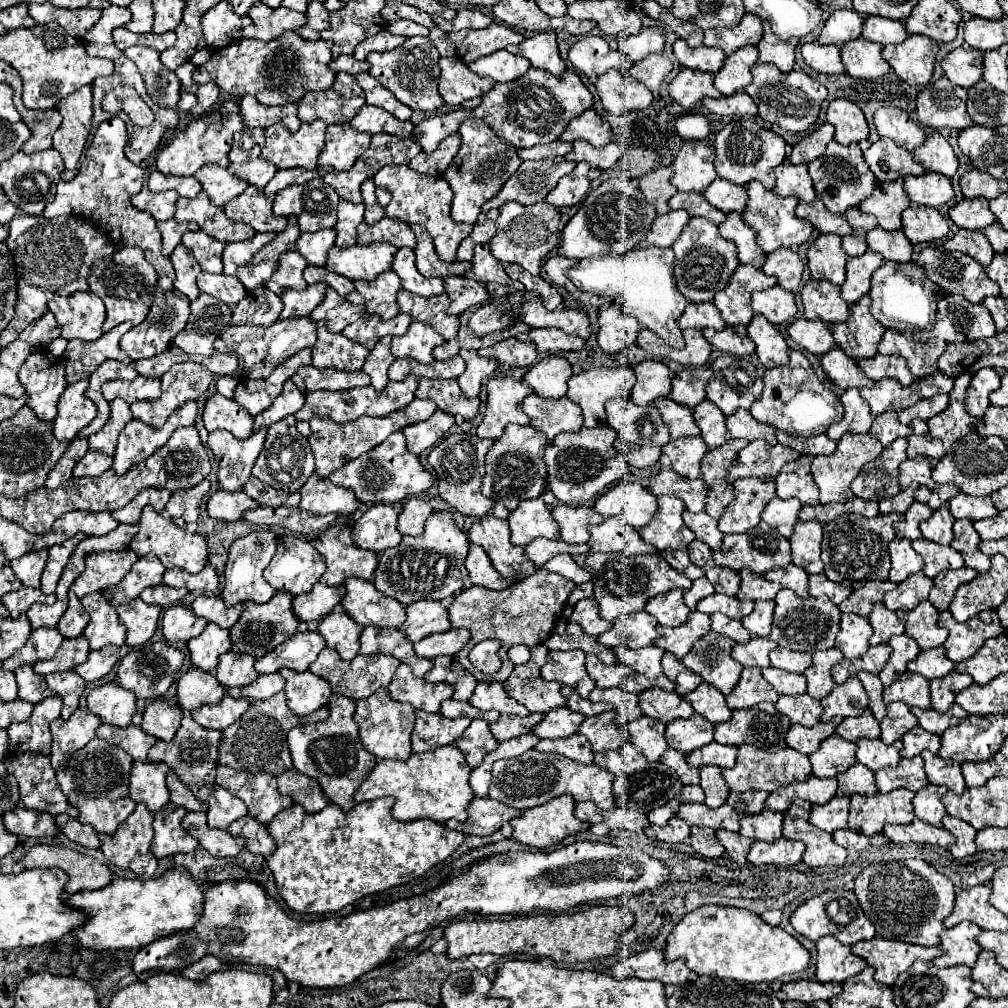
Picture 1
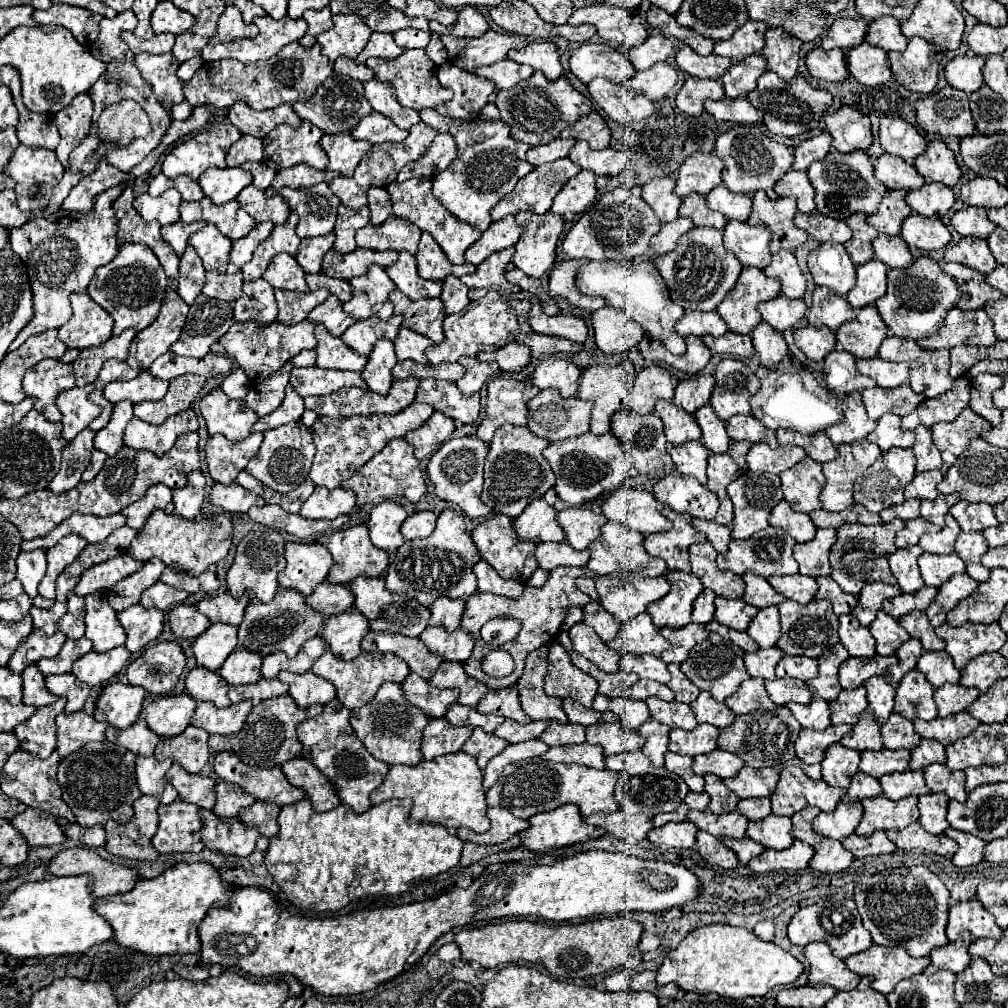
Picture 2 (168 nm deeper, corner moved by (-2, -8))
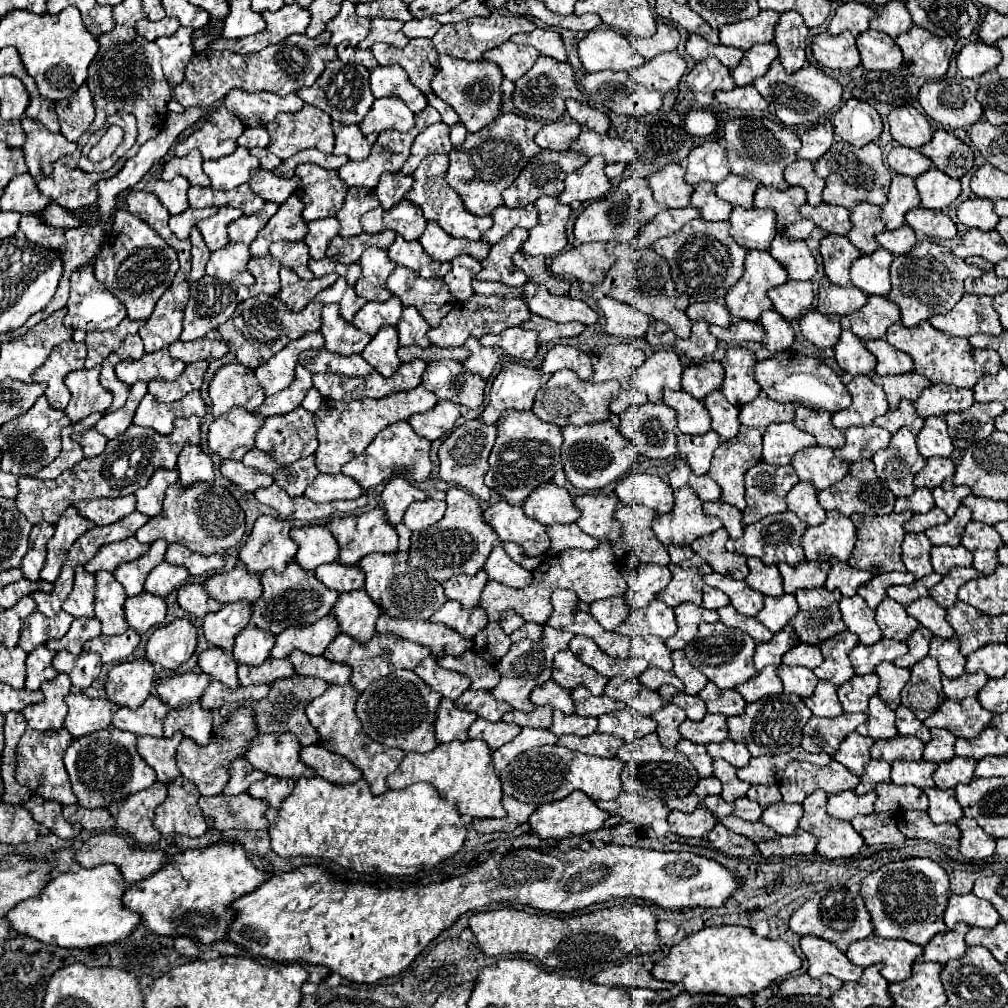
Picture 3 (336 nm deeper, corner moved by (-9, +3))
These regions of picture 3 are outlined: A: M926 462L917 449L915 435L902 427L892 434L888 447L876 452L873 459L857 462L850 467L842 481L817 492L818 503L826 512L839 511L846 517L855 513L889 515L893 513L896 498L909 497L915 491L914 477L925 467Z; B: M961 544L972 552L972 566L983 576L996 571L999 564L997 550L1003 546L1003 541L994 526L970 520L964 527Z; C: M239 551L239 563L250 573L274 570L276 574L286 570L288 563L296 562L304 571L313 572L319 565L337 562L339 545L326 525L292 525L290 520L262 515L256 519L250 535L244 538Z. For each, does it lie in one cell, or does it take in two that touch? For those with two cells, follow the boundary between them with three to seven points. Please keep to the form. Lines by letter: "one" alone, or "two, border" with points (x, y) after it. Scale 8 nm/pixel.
A: two, border (870, 460), (873, 462), (875, 474), (897, 497)
B: one
C: two, border (292, 525), (288, 534), (297, 546), (294, 555), (295, 561)

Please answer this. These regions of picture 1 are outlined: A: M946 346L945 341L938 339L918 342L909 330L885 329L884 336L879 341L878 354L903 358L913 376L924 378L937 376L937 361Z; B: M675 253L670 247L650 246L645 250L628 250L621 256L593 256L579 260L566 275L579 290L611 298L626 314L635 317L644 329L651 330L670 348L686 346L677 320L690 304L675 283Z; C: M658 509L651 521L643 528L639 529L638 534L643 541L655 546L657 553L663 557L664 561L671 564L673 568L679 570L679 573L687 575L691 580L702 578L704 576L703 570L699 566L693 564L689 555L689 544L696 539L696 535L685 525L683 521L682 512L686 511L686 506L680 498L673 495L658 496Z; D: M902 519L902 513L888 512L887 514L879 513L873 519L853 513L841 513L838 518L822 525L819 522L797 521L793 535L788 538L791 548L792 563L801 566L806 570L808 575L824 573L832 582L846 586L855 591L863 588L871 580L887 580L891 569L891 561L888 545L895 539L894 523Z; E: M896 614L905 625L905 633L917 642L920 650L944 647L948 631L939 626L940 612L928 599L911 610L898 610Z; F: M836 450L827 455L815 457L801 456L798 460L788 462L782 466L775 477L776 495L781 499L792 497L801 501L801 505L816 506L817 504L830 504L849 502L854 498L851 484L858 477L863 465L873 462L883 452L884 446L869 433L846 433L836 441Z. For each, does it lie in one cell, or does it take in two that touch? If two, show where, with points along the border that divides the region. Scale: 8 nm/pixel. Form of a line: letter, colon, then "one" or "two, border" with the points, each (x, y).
A: one
B: one
C: one
D: two, border (823, 525), (820, 558), (823, 563), (824, 572)
E: one
F: two, border (812, 457), (809, 469), (812, 480), (817, 486), (820, 502)

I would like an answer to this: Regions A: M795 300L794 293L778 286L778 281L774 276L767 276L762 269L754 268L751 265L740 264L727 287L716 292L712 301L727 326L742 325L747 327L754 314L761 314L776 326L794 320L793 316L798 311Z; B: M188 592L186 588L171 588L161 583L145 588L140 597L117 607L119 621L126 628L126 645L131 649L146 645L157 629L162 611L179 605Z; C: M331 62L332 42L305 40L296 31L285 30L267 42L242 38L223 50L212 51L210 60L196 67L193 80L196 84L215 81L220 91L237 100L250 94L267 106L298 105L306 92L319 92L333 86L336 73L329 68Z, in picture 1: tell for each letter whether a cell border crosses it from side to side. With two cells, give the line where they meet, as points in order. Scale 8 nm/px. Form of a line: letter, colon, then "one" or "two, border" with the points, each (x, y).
A: two, border (777, 285), (756, 290), (750, 296), (751, 309), (754, 313)
B: two, border (140, 596), (146, 603), (159, 605), (163, 609)
C: one

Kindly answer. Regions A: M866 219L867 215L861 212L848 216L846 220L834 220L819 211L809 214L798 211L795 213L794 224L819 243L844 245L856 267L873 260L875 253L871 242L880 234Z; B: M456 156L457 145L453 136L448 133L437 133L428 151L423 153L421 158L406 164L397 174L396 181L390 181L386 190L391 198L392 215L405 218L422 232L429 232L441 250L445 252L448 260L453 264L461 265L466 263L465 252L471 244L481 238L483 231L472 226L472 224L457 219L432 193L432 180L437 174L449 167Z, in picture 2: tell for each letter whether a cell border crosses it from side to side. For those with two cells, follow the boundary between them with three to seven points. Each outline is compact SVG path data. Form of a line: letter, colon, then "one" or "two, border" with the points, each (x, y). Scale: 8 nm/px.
A: two, border (845, 220), (844, 222), (850, 229), (851, 237), (843, 244)
B: two, border (431, 180), (428, 177), (411, 177), (403, 181), (396, 181)

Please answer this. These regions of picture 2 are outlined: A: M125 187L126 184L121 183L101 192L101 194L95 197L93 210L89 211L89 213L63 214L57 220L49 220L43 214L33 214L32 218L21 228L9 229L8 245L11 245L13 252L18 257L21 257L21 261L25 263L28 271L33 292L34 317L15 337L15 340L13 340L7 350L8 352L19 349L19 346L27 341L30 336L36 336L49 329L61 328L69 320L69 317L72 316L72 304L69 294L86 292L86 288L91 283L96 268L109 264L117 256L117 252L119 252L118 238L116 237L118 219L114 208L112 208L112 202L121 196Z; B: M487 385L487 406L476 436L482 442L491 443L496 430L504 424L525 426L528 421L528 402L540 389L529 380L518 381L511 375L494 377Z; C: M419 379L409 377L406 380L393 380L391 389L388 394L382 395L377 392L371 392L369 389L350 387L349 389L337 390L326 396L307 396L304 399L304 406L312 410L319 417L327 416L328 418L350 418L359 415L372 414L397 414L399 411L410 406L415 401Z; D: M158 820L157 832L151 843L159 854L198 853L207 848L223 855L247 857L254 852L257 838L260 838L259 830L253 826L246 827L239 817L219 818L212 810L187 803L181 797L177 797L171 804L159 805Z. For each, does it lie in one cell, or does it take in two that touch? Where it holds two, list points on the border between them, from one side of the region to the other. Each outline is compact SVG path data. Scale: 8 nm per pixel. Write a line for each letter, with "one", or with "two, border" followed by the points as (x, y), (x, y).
A: one
B: one
C: one
D: two, border (200, 808), (198, 813), (202, 826), (199, 833), (200, 840), (205, 847)

